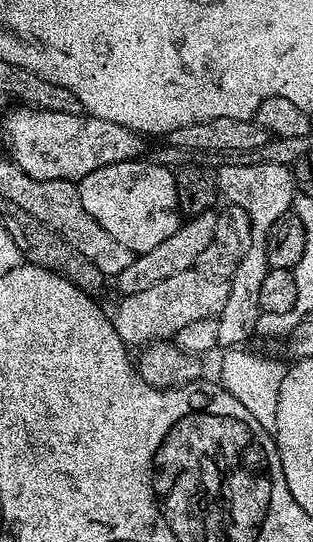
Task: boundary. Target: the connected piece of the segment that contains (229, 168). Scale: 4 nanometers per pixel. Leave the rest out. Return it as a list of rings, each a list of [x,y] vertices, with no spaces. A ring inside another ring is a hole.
[[[222,162],[216,168],[217,190],[220,198],[226,204],[234,207],[241,207],[247,213],[247,217],[251,221],[251,229],[253,230],[253,240],[247,249],[245,255],[240,256],[236,260],[237,268],[233,271],[233,279],[229,283],[229,296],[227,297],[227,305],[223,305],[220,315],[216,316],[219,325],[218,344],[225,349],[233,349],[238,345],[245,345],[249,338],[257,331],[257,322],[263,319],[263,312],[259,305],[259,288],[263,286],[263,277],[271,269],[267,258],[266,244],[261,244],[261,238],[284,217],[290,214],[295,198],[295,175],[289,167],[283,165],[227,165]]]

